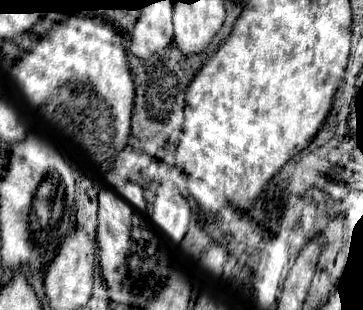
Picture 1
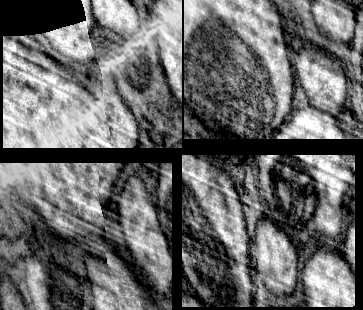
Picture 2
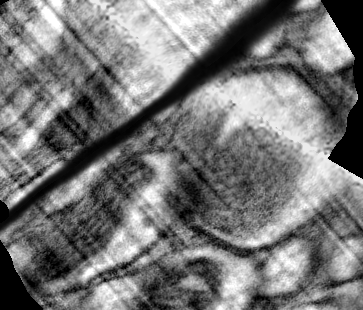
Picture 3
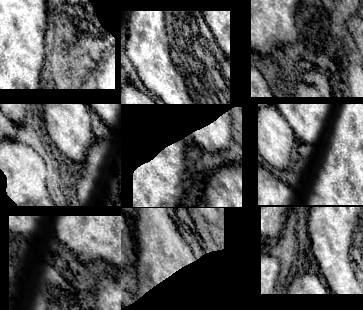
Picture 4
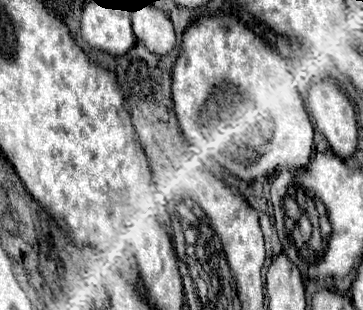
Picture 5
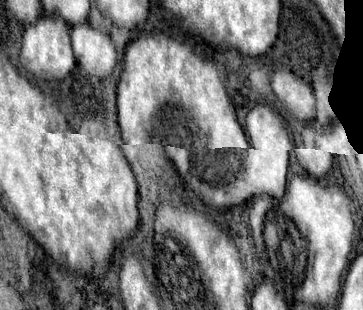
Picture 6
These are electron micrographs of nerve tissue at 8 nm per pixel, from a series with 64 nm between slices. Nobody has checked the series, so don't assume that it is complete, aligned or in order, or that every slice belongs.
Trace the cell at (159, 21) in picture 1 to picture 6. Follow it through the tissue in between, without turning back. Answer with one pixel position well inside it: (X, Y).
(94, 51)

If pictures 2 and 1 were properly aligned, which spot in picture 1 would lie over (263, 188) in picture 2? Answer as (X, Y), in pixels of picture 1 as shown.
(76, 208)

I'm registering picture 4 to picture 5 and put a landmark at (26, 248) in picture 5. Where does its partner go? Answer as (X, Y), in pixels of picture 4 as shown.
(348, 21)

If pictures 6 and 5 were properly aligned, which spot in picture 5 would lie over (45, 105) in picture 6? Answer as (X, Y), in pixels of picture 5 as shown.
(100, 85)

